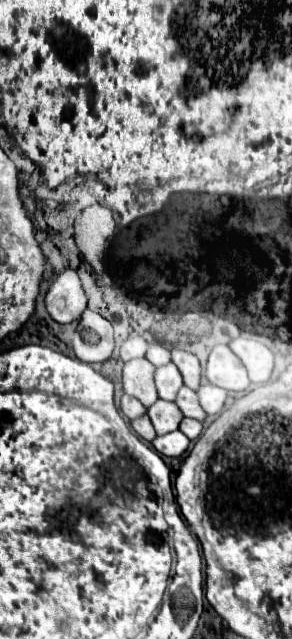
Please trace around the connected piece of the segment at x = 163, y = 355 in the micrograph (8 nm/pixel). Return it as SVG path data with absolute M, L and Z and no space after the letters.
M152 339L152 341L148 343L146 359L148 359L152 365L164 365L164 363L170 361L170 349L168 349L164 343Z

